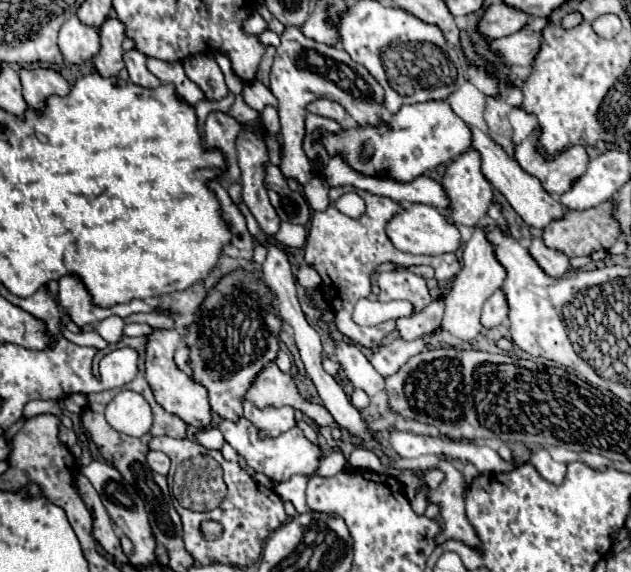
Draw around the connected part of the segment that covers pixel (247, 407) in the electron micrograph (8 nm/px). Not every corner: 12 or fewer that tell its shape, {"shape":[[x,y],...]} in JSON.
{"shape":[[244,403],[244,417],[258,437],[278,437],[294,425],[294,409],[258,411]]}

